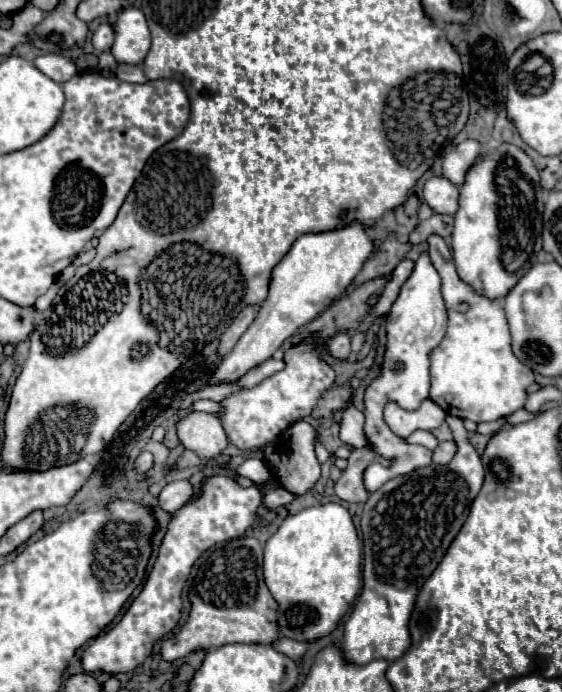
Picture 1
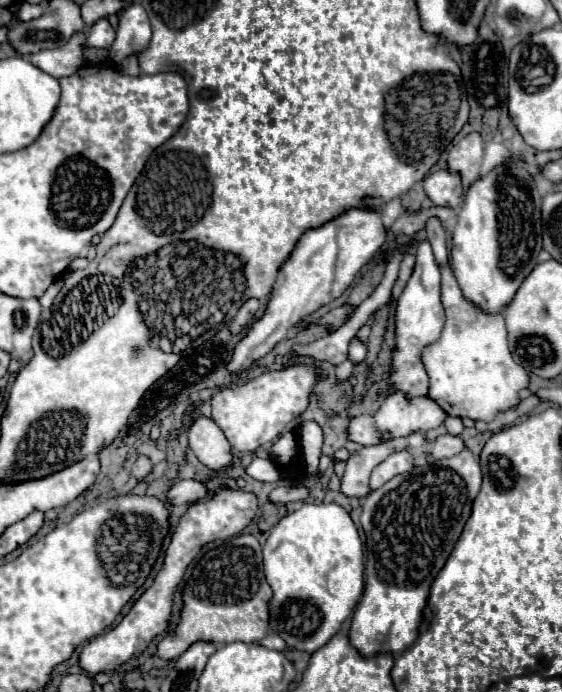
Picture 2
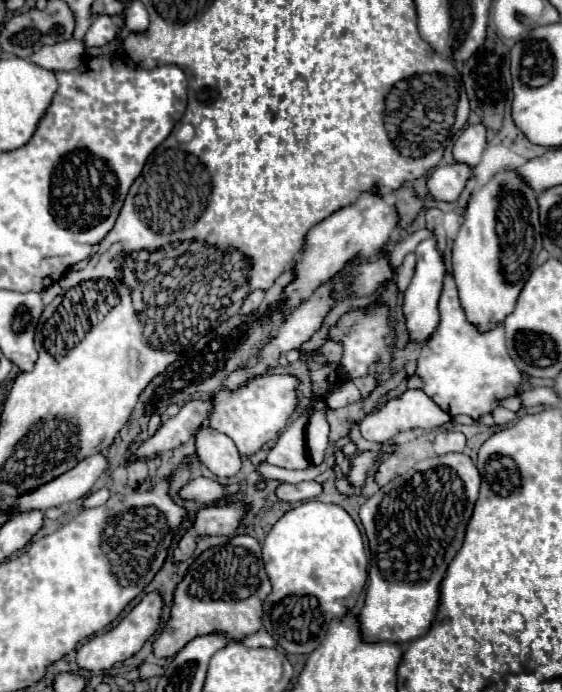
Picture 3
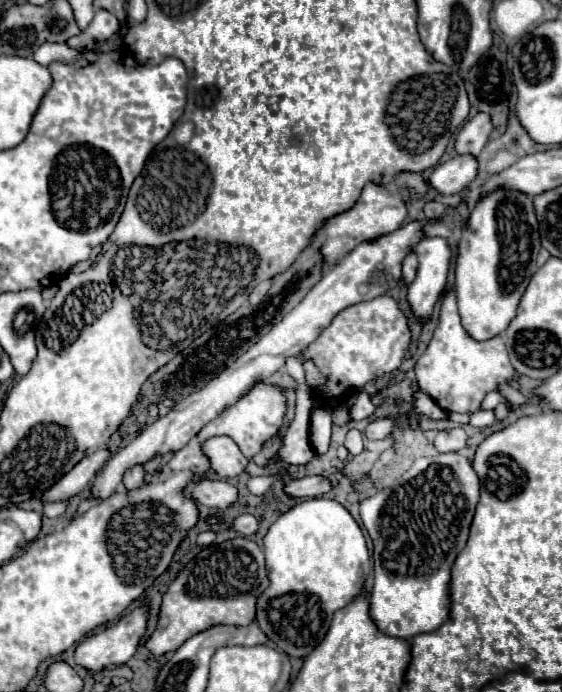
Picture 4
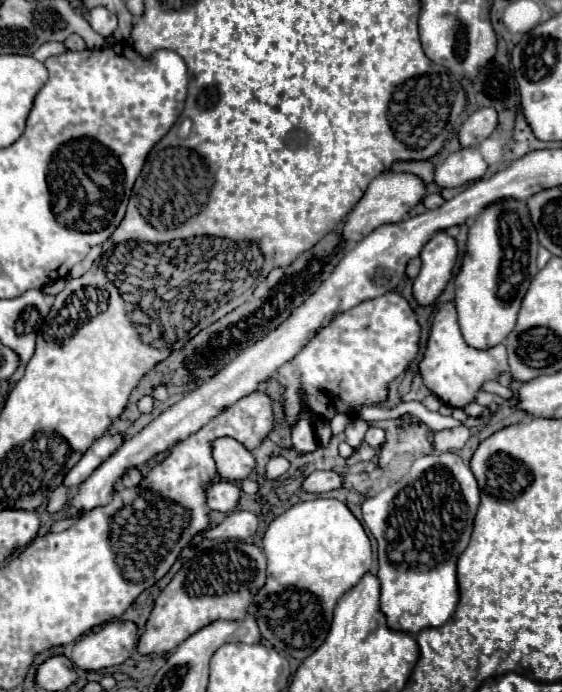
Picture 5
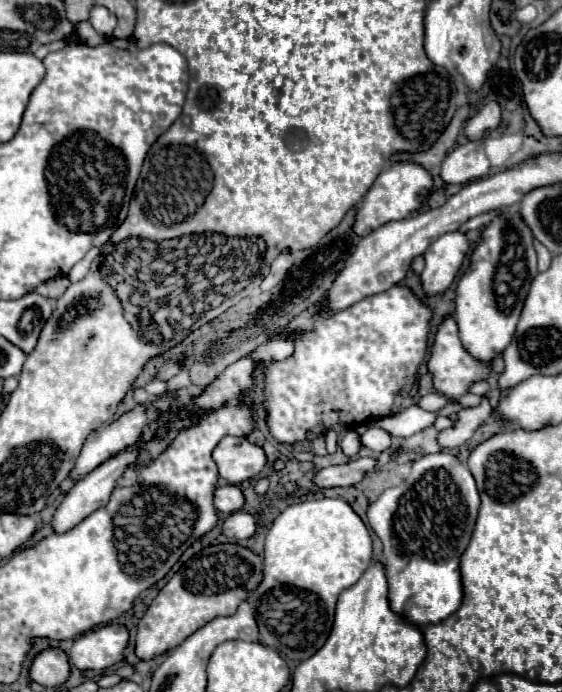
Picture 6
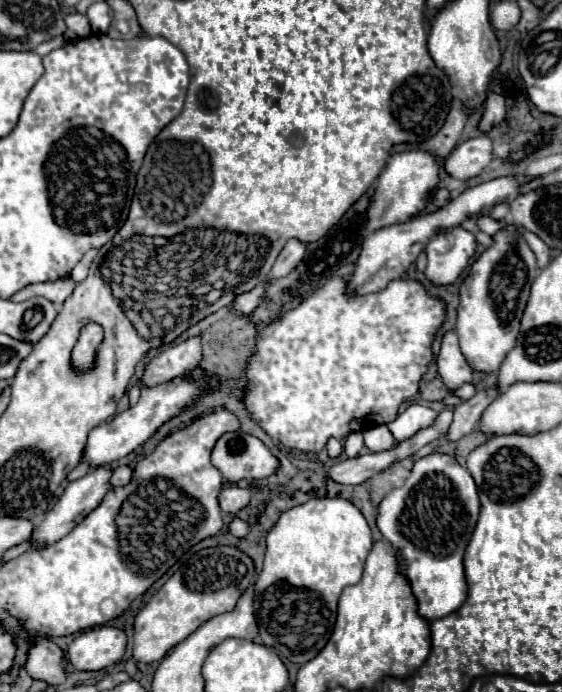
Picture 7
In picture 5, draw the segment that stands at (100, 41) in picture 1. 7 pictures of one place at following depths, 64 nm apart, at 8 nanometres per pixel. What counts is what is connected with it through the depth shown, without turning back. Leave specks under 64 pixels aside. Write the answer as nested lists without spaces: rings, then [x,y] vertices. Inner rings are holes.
[[[94,8],[90,14],[88,14],[88,22],[92,24],[92,28],[100,34],[100,36],[104,36],[104,38],[108,38],[108,36],[112,36],[112,32],[116,30],[116,18],[110,18],[110,12],[106,10],[106,8]]]

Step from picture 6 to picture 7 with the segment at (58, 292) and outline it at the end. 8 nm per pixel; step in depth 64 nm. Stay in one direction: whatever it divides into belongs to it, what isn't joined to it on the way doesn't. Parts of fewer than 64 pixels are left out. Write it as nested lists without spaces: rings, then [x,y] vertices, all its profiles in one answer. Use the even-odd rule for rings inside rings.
[[[64,278],[64,280],[56,280],[52,284],[28,284],[22,290],[18,290],[14,296],[10,296],[12,302],[22,302],[34,296],[44,296],[50,302],[54,302],[56,306],[62,306],[64,300],[74,292],[76,282],[72,278]]]

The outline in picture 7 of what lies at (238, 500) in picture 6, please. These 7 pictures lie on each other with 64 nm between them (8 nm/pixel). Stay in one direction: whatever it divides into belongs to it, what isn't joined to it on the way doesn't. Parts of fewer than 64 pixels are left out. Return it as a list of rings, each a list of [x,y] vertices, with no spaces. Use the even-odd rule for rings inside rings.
[[[234,484],[220,492],[220,508],[226,514],[236,514],[250,502],[250,488],[238,488]]]

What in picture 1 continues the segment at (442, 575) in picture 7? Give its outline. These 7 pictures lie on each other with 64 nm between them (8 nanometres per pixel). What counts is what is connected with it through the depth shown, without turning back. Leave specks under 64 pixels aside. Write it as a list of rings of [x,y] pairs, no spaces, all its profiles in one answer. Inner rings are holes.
[[[448,416],[446,422],[452,428],[452,436],[456,444],[460,444],[456,456],[444,466],[432,464],[426,468],[418,468],[408,476],[398,476],[388,480],[382,488],[372,492],[364,504],[362,520],[360,520],[360,530],[364,540],[364,586],[346,622],[344,640],[342,640],[344,656],[356,664],[368,664],[378,658],[386,658],[394,662],[408,650],[412,642],[408,622],[416,604],[416,596],[422,584],[430,578],[430,574],[436,570],[436,566],[444,558],[456,534],[460,532],[464,520],[470,514],[470,504],[482,488],[482,482],[484,482],[482,460],[472,448],[472,444],[468,442],[468,432],[466,428],[462,428],[462,420],[456,416]]]

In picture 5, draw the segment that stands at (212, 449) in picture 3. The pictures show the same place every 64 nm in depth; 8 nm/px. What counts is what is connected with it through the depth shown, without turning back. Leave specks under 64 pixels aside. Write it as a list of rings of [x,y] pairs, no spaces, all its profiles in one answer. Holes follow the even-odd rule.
[[[230,436],[216,440],[216,444],[212,446],[212,456],[220,478],[230,482],[248,478],[250,472],[256,468],[254,454],[242,442]]]

